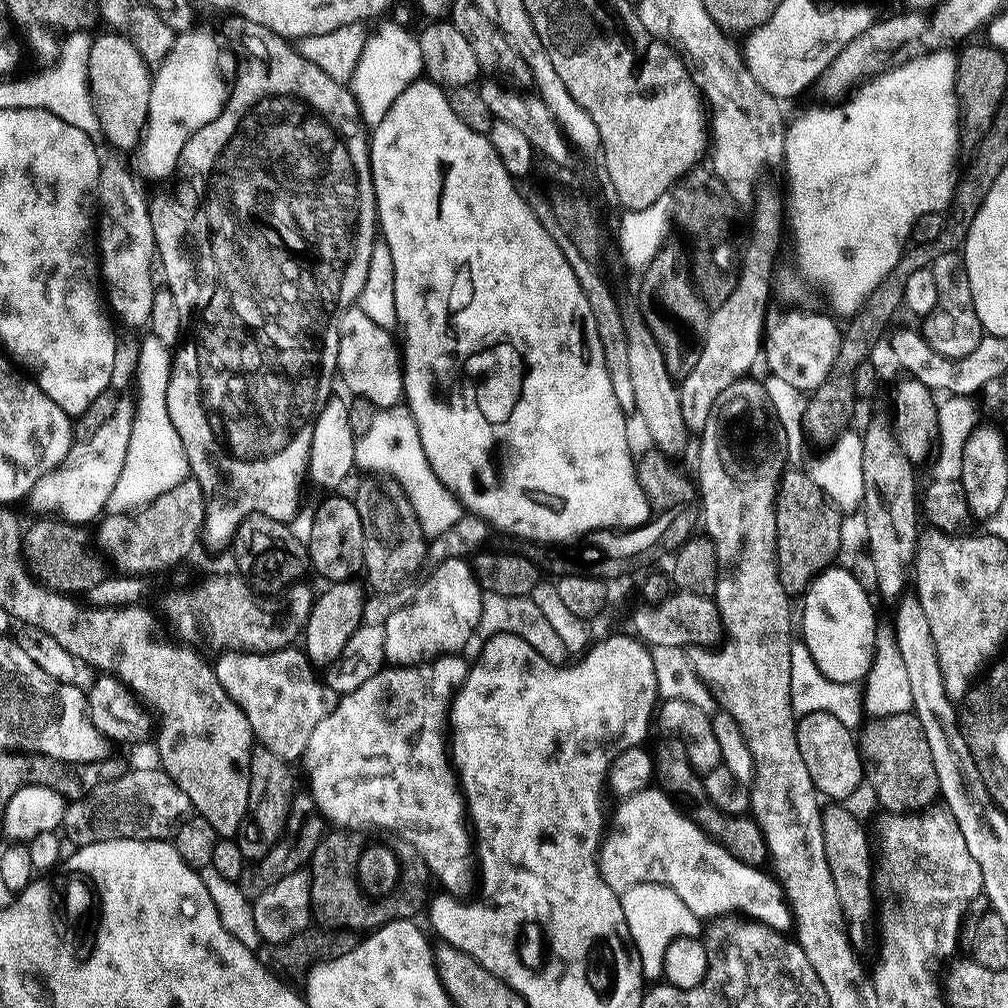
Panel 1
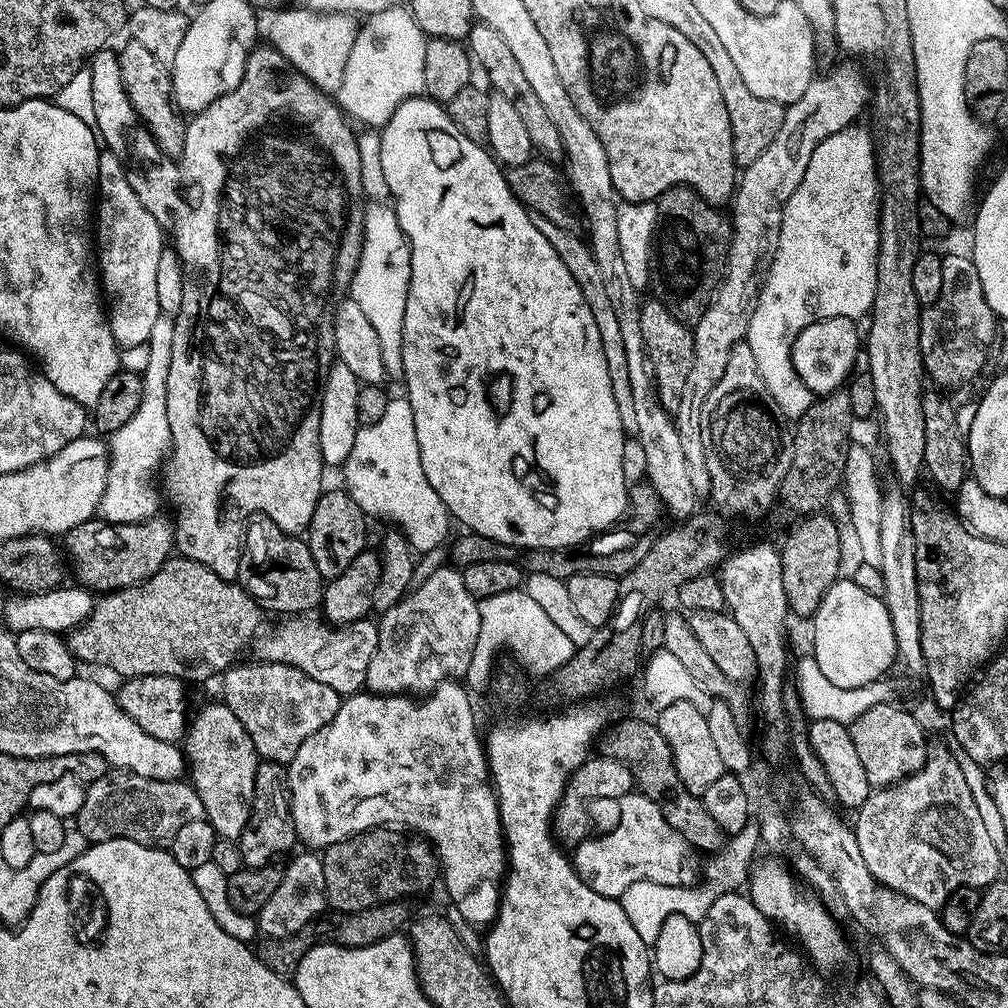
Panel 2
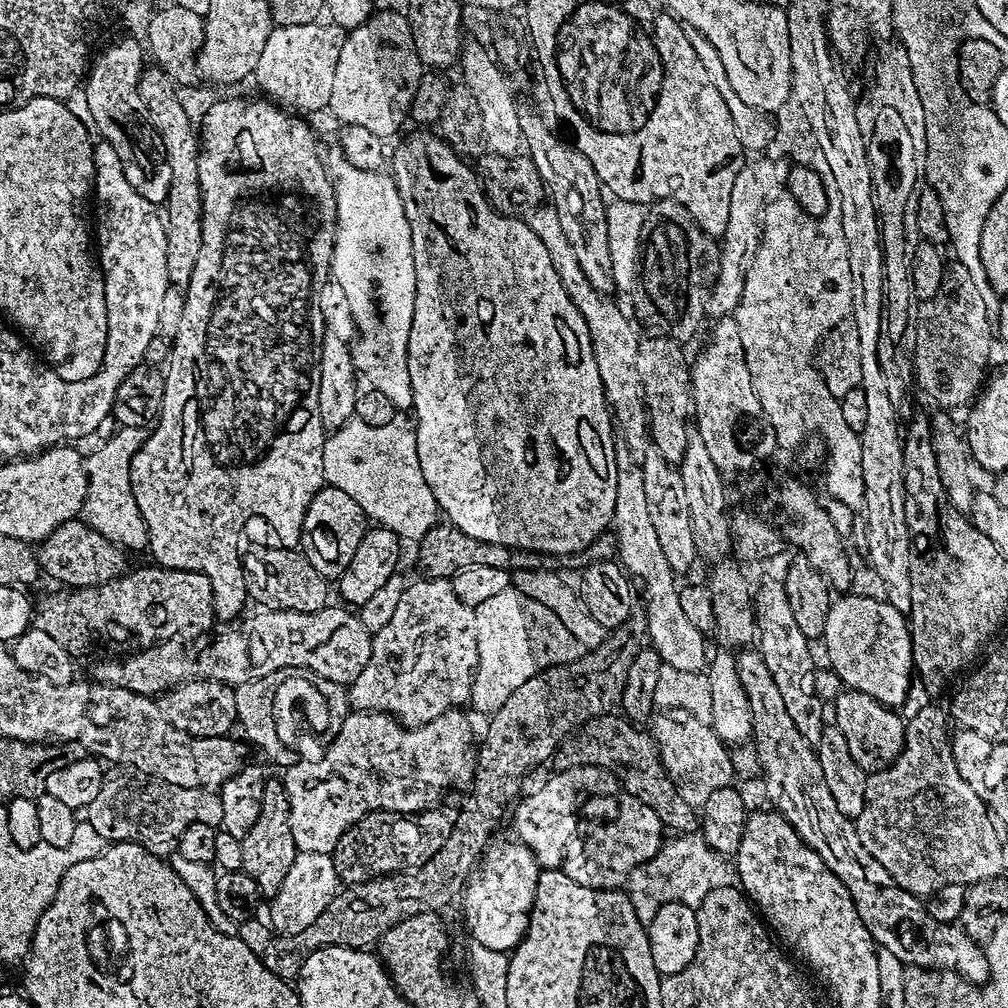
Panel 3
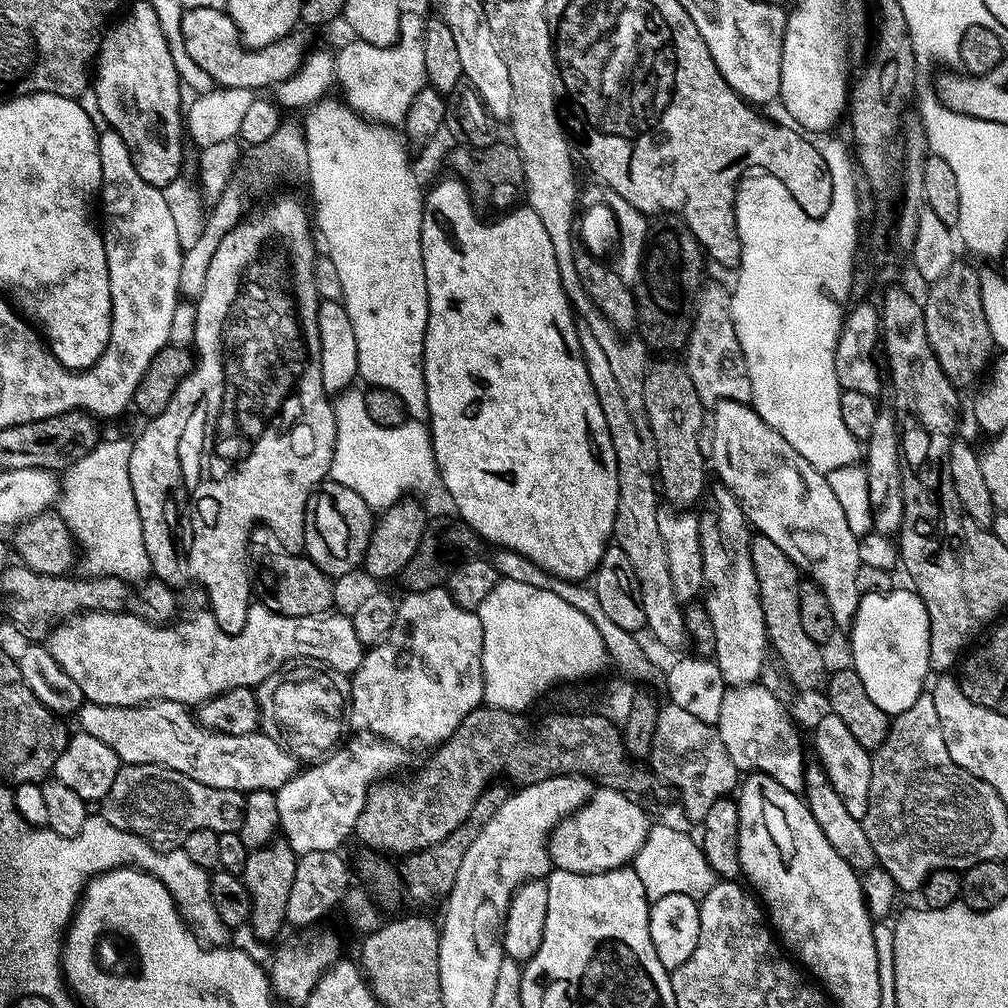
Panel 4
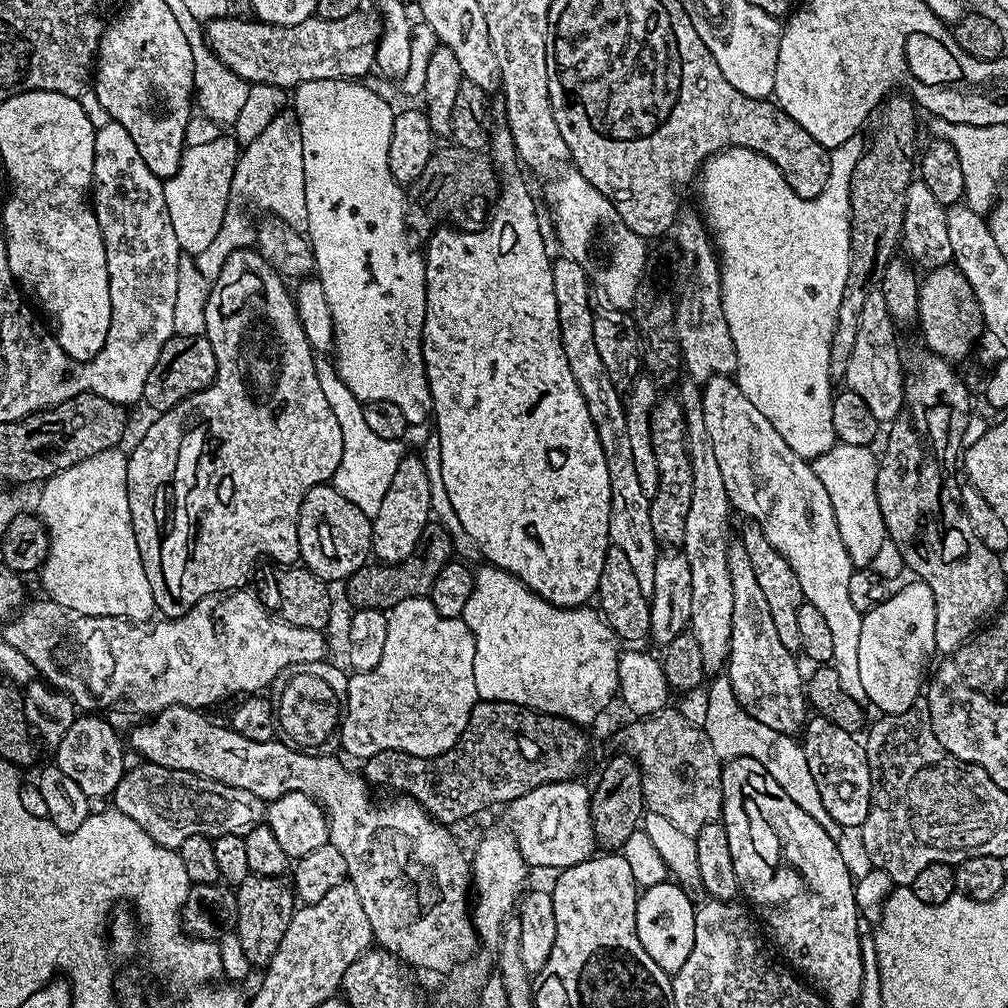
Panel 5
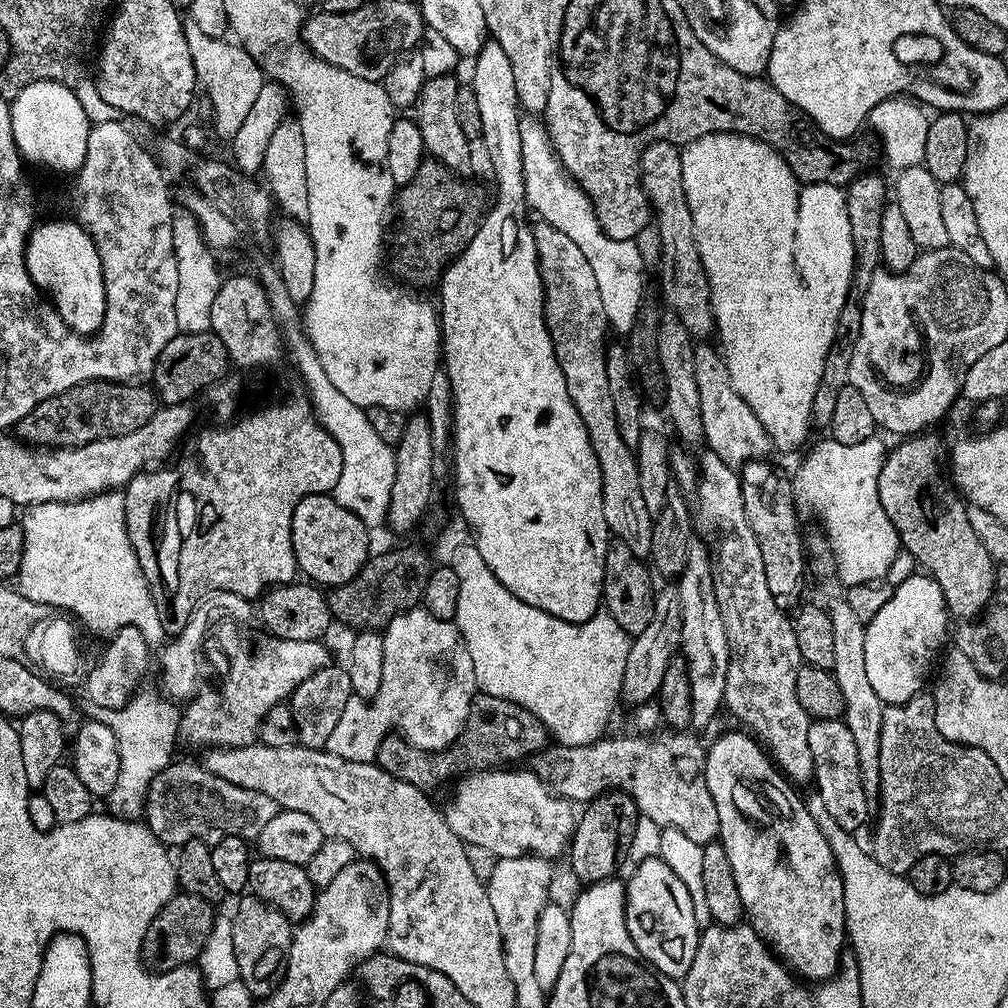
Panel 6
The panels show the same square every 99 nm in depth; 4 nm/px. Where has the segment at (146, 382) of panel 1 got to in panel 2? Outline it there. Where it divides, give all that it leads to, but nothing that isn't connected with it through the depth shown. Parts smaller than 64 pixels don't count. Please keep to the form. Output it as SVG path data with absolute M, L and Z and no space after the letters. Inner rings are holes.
M161 315L154 322L148 339L150 359L143 372L144 393L134 418L118 431L111 433L108 453L106 490L102 494L99 515L109 524L141 524L161 511L161 493L151 488L152 472L159 473L165 467L172 451L170 418L166 414L166 382L170 379L170 354L174 346L173 317Z

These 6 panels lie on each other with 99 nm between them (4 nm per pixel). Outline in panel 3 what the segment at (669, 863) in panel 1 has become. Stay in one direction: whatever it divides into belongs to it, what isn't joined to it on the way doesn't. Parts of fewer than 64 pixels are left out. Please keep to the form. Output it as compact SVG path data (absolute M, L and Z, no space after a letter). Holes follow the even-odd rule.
M627 794L619 797L620 805L616 808L616 817L609 824L596 828L580 844L580 849L569 851L565 855L562 870L578 886L599 888L601 890L616 890L620 884L629 879L637 868L645 865L648 860L658 854L661 843L665 839L666 829L664 823L650 810L638 802L638 798Z

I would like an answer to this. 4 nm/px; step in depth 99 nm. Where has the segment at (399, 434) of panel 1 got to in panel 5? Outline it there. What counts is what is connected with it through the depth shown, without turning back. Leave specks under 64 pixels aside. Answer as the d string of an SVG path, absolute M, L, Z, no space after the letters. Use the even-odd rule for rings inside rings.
M327 355L316 356L316 373L318 386L322 386L322 394L326 394L326 402L330 402L330 410L334 410L334 418L338 418L338 426L342 426L342 462L330 483L342 494L342 498L350 498L362 514L369 518L378 514L378 506L382 506L382 498L390 481L394 478L394 470L398 470L398 462L402 458L401 441L387 440L370 430L363 418L364 405L358 397L342 382L336 373L336 365Z

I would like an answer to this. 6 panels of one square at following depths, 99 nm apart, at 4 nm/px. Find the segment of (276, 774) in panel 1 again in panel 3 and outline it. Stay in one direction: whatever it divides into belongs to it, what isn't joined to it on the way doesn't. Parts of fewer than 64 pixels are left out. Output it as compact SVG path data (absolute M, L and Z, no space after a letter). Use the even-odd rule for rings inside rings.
M265 779L262 802L258 810L258 822L250 828L250 834L241 840L242 846L242 871L254 878L256 885L260 887L260 895L271 898L278 894L278 886L286 879L286 873L296 857L296 843L294 834L290 834L290 802L284 789L283 779Z

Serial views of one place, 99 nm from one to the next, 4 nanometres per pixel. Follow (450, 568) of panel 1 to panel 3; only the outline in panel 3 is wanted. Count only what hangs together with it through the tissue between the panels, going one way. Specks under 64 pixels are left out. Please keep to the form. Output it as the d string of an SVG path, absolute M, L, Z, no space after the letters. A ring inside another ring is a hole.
M419 578L405 587L394 618L372 638L370 662L366 670L347 689L351 707L358 712L387 712L405 728L422 728L434 718L467 705L472 699L478 666L478 626L473 608L466 606L454 594L451 580Z

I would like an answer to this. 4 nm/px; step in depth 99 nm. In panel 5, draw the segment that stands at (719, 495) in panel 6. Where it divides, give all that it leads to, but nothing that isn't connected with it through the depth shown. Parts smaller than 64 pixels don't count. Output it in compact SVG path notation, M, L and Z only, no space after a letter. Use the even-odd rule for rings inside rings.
M743 542L728 546L730 586L734 590L734 614L732 615L732 641L728 647L726 675L738 702L758 722L766 723L773 730L796 734L805 723L806 680L800 677L797 657L778 638L778 630L770 619L766 598L754 578L754 566L750 566L750 554L746 554Z

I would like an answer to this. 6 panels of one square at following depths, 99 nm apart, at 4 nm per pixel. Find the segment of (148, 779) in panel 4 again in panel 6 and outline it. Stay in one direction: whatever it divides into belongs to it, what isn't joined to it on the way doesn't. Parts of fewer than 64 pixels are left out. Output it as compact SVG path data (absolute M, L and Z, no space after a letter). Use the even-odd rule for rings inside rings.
M171 762L150 782L143 819L165 846L179 846L191 840L204 840L208 836L240 836L252 842L277 811L278 805L270 794L258 794L258 790L246 790L246 786L226 782L226 778L207 772L203 763Z

